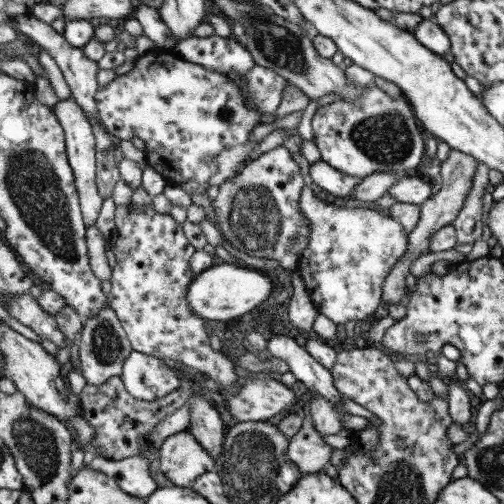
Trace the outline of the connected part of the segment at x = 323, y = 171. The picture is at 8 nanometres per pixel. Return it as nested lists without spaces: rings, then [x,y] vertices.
[[[321,160],[309,164],[308,173],[315,186],[337,198],[353,195],[354,189],[358,186],[357,178],[339,172],[339,169],[331,168],[331,165]]]

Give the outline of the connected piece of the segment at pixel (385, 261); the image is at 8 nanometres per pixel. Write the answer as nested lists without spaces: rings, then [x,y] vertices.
[[[304,184],[299,193],[299,209],[308,221],[309,231],[303,239],[297,270],[305,291],[318,312],[335,324],[344,323],[347,320],[361,323],[379,314],[381,312],[380,284],[393,267],[393,263],[406,250],[406,232],[403,231],[401,224],[382,212],[377,213],[361,208],[337,208],[315,197],[311,188]]]

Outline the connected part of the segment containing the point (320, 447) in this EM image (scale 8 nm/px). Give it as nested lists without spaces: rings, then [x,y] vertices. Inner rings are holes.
[[[304,422],[289,443],[289,458],[301,473],[315,473],[330,458],[331,446],[326,444],[310,422]]]

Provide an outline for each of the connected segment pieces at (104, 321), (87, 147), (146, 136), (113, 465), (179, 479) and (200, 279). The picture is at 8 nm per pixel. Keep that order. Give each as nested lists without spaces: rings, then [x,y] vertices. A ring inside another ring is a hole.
[[[107,306],[97,316],[86,318],[81,336],[82,339],[79,343],[80,368],[87,383],[101,386],[107,380],[123,374],[124,364],[134,352],[134,346],[122,321],[119,320],[118,313],[111,306]]]
[[[69,98],[60,99],[54,105],[54,112],[62,122],[67,138],[67,154],[70,157],[70,164],[74,169],[75,178],[78,182],[78,192],[82,201],[82,213],[85,218],[86,226],[93,227],[97,222],[97,216],[101,214],[104,196],[98,189],[98,157],[97,157],[97,138],[93,130],[93,124],[89,122],[86,112]]]
[[[154,47],[144,55],[137,57],[134,67],[128,72],[122,75],[116,75],[115,78],[105,85],[103,89],[98,91],[97,94],[99,115],[101,116],[101,123],[105,124],[107,131],[115,137],[117,141],[120,140],[133,140],[133,138],[140,138],[145,142],[145,157],[149,165],[166,180],[168,184],[181,185],[181,187],[187,190],[187,193],[198,193],[206,196],[207,190],[211,186],[221,186],[223,181],[227,179],[235,178],[235,175],[239,175],[243,168],[247,166],[247,163],[251,162],[249,158],[250,154],[258,153],[258,142],[253,145],[249,143],[249,132],[261,123],[261,113],[255,109],[251,109],[246,104],[246,93],[242,90],[240,82],[233,76],[229,76],[223,72],[215,72],[200,64],[193,64],[193,62],[183,58],[174,51],[164,50],[163,48]]]
[[[137,455],[120,461],[105,456],[93,457],[84,467],[100,470],[114,477],[122,490],[133,497],[147,500],[159,488],[155,477],[151,476],[149,464],[143,456]]]
[[[189,429],[171,435],[159,448],[161,469],[175,486],[191,486],[195,479],[217,469],[215,459]]]
[[[218,263],[197,274],[194,284],[190,288],[188,298],[191,309],[208,320],[227,321],[238,318],[245,312],[255,310],[261,306],[273,292],[273,280],[264,274],[264,271],[253,269],[240,263]]]

